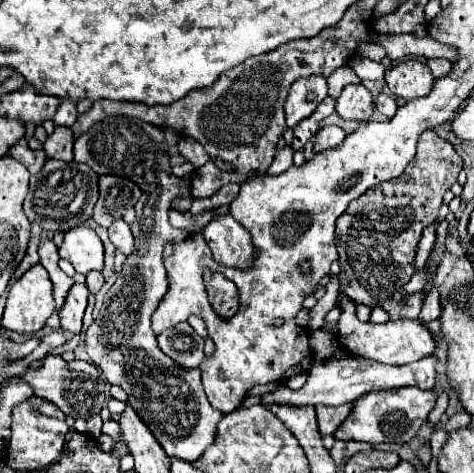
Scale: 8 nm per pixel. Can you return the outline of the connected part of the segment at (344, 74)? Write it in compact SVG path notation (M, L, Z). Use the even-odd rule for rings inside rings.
M342 66L340 70L334 70L334 74L328 78L328 88L330 88L330 96L338 98L342 88L348 84L358 84L360 78L354 74L354 70L350 66Z

